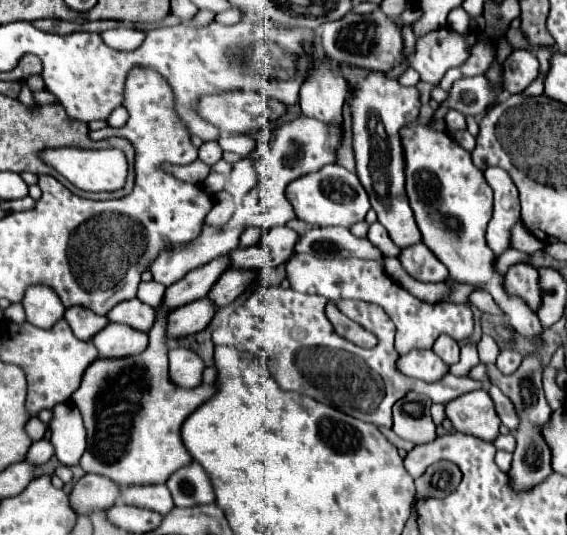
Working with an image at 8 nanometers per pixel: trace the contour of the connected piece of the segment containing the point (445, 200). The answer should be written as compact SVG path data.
M429 124L405 126L401 130L401 144L405 156L405 188L423 244L449 268L451 280L477 284L481 290L487 290L503 308L505 320L541 350L543 328L537 314L531 312L523 300L507 296L501 286L503 276L493 272L495 254L485 244L485 228L493 212L493 192L483 172L475 168L471 154L461 148L453 136L443 130L433 130Z

